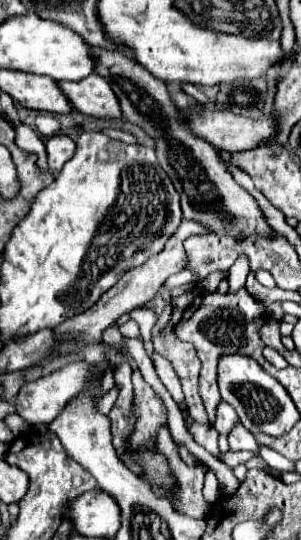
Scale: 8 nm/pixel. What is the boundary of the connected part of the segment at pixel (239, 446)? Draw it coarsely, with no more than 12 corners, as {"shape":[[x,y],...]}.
{"shape":[[236,422],[228,434],[230,450],[248,450],[260,456],[254,436]]}

